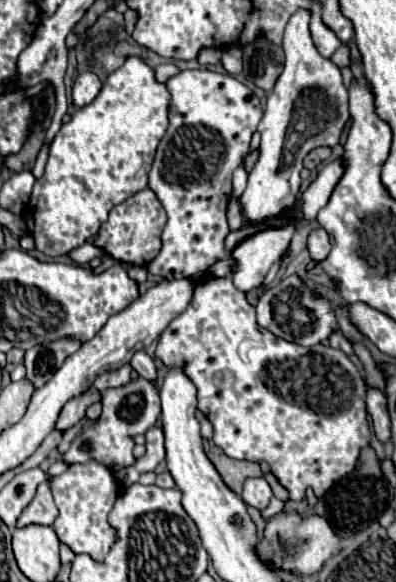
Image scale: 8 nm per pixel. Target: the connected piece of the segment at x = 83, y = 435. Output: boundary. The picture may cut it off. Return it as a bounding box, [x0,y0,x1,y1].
[64,377,160,469]

